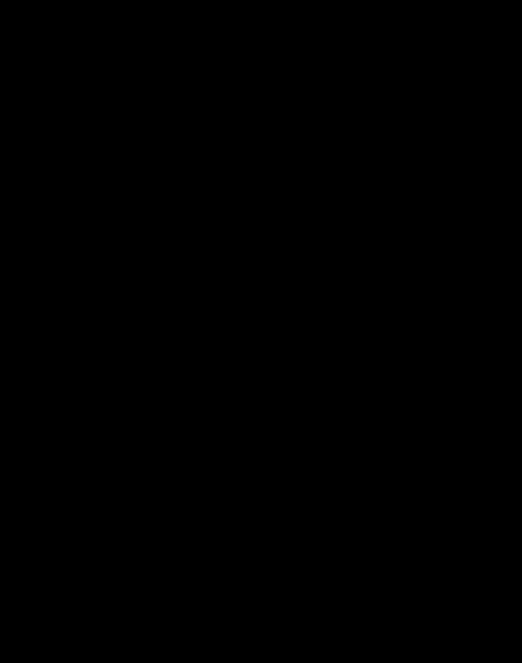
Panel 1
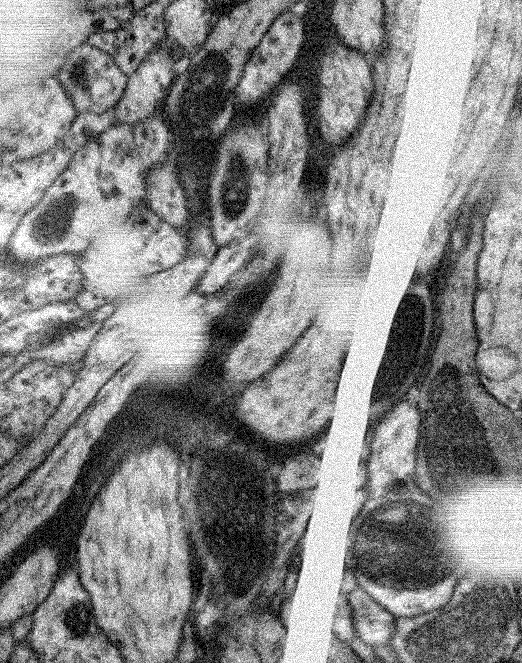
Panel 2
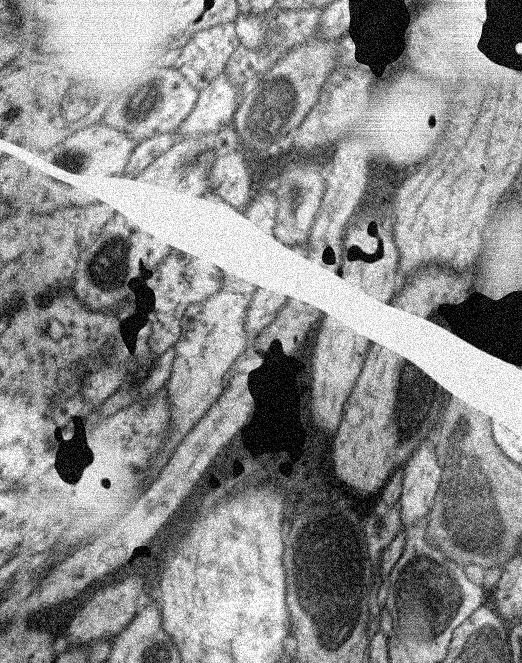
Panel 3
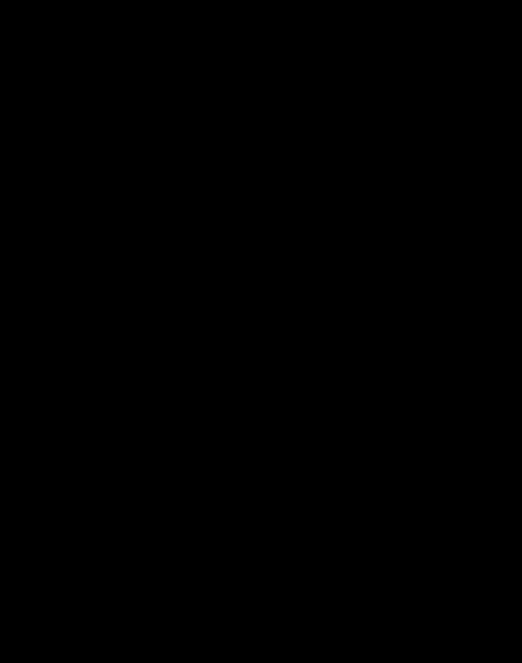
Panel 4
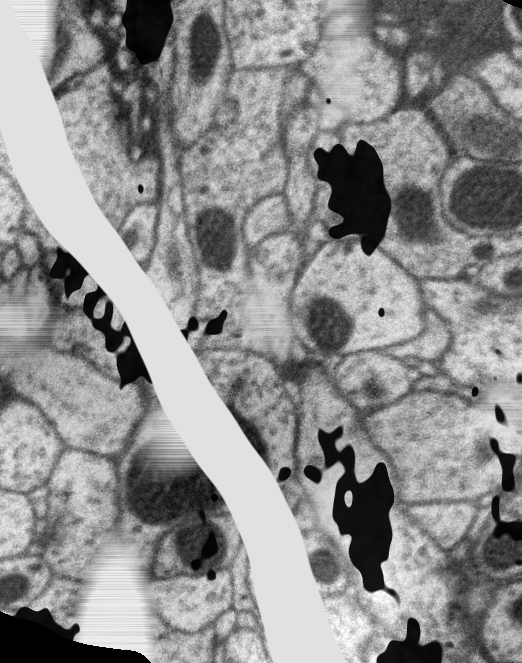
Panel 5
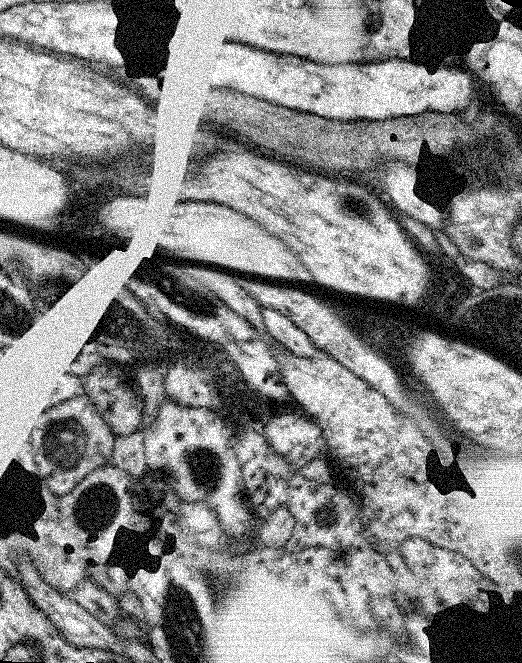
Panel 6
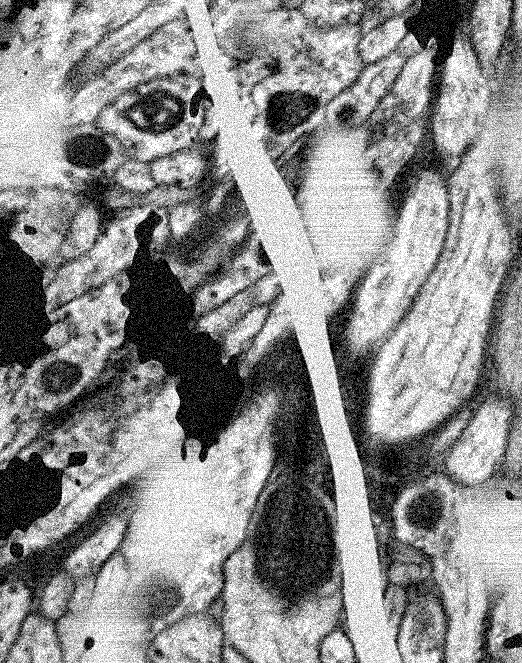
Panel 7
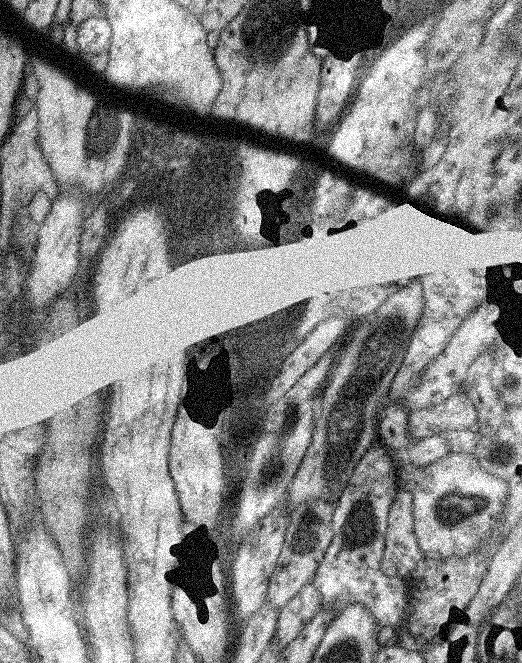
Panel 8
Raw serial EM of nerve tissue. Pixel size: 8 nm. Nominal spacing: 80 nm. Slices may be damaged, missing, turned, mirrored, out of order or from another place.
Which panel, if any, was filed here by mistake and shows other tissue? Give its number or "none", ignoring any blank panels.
5

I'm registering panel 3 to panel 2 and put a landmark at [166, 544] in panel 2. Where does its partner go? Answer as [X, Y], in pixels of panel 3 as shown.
[260, 601]

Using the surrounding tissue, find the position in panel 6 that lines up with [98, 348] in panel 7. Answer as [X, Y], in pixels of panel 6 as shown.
[301, 480]

